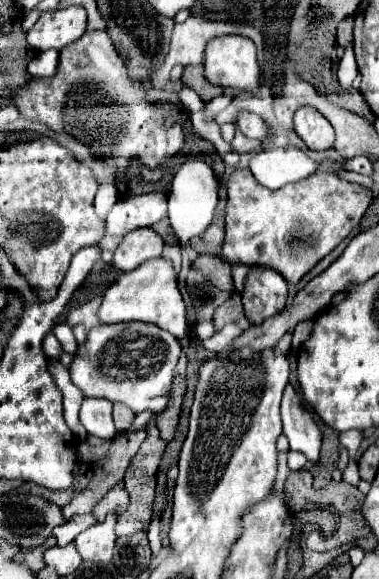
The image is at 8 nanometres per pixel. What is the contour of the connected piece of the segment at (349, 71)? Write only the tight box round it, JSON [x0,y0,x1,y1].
[338,47,358,89]

